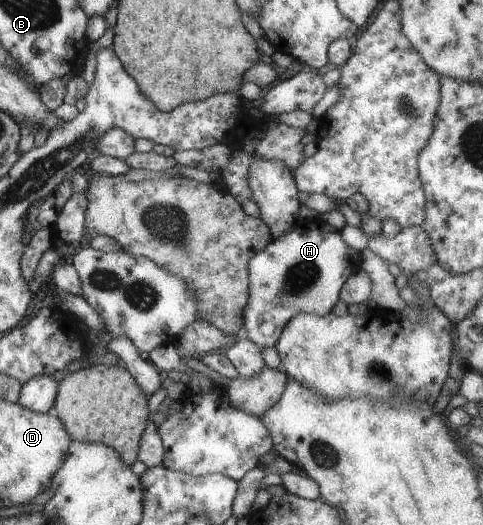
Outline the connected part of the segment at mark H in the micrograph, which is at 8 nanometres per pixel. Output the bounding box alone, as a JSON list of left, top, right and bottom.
[242,217,360,348]

